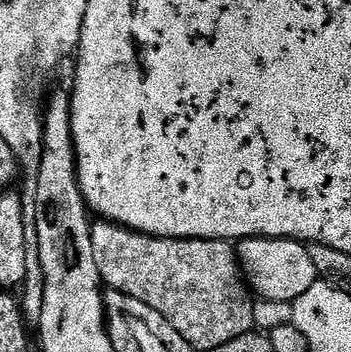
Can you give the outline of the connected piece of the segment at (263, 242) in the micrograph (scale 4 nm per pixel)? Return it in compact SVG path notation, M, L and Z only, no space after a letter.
M245 238L235 246L235 256L239 259L244 282L252 295L262 300L281 300L293 304L305 296L315 282L320 281L307 246L292 238Z

